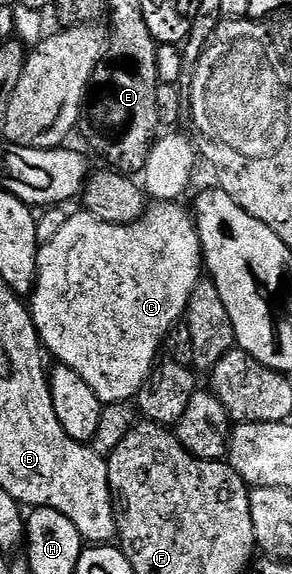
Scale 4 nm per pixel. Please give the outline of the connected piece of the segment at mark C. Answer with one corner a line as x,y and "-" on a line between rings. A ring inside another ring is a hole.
178,201
158,202
148,205
143,211
143,217
133,224
122,226
121,224
105,224
97,220
93,215
86,212
72,213
71,218
53,240
42,243
39,247
39,259
37,260
37,280
35,288
29,295
29,309
31,319
39,333
39,341
43,343
44,351
55,357
54,361
60,366
73,368
89,388
99,397
99,401
106,404
109,402
131,402
138,395
140,388
145,384
149,372
154,368
161,354
163,338
172,328
180,325
181,319
186,315
189,296
193,296
195,285
204,277
205,263
203,249
199,233
195,227
195,219
192,211
181,206

